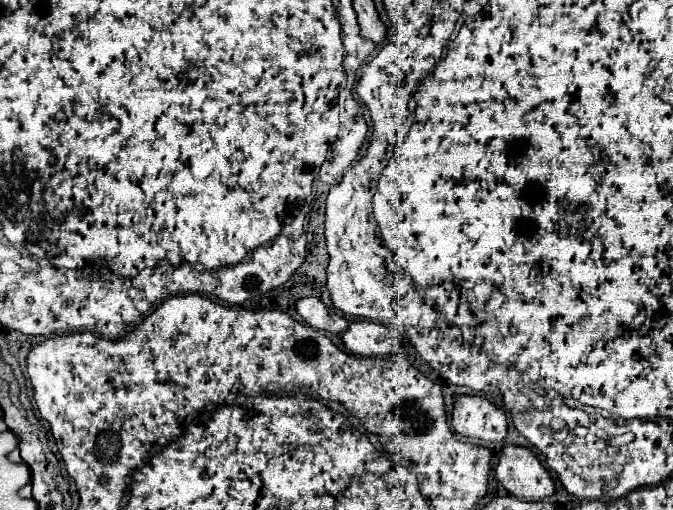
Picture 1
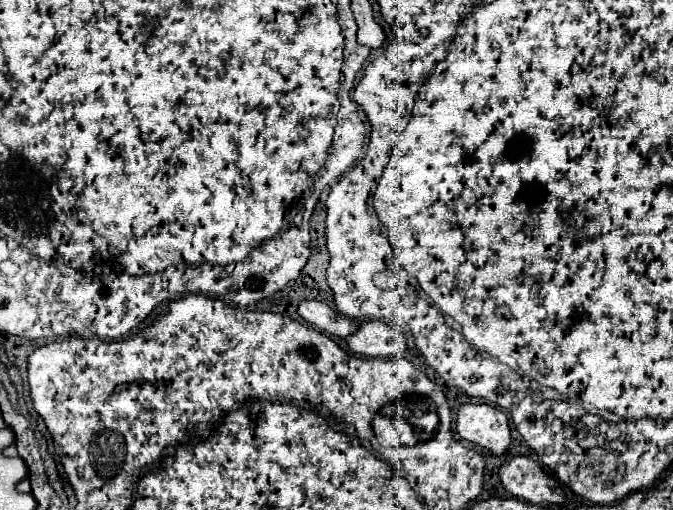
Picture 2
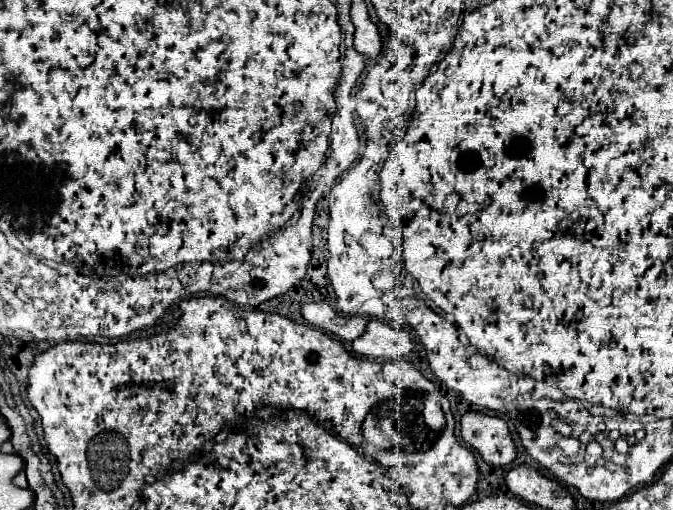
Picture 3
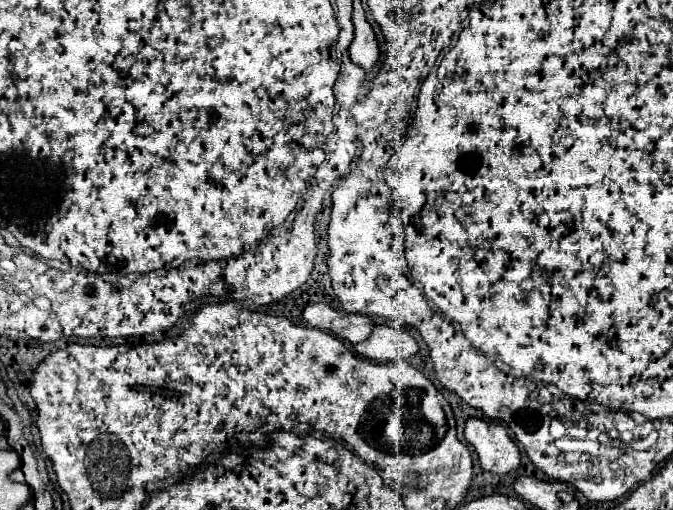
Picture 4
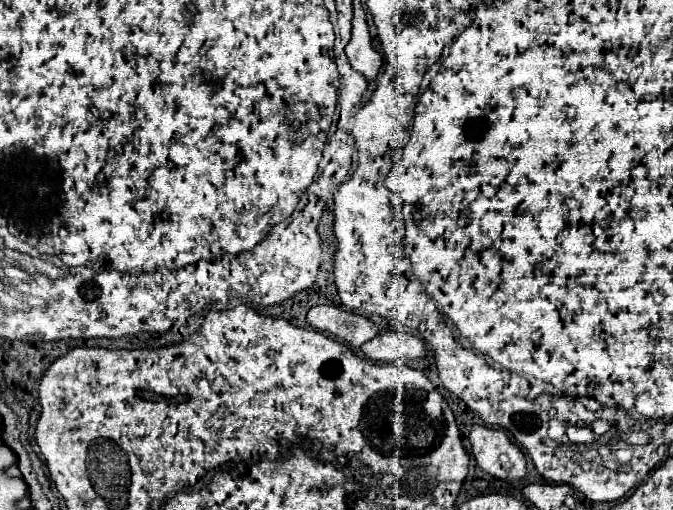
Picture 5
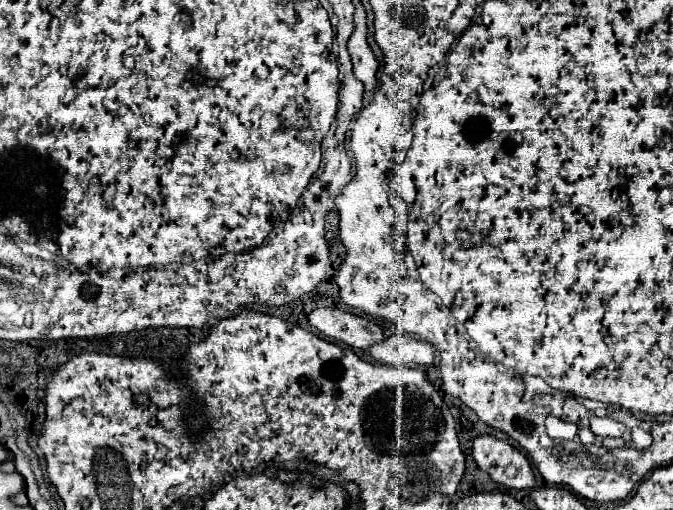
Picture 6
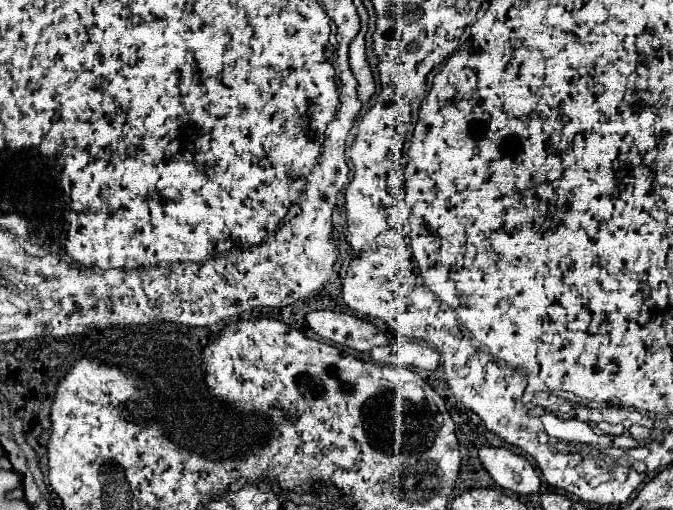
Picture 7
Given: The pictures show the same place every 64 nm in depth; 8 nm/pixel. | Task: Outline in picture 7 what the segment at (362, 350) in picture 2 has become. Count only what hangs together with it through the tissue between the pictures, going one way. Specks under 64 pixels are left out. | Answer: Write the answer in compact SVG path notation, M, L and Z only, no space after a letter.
M394 340L388 346L372 348L370 356L378 364L386 366L414 366L422 370L436 370L438 366L438 352L422 342L410 340Z

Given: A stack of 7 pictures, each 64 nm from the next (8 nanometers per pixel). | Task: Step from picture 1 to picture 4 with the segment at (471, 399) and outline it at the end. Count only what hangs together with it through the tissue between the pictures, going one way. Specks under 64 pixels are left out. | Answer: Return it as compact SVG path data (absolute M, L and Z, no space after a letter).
M468 418L466 426L464 426L464 438L474 446L478 458L480 458L480 466L484 470L496 472L496 474L508 474L512 470L516 470L520 466L520 450L518 446L510 440L506 428L494 420L488 418Z

